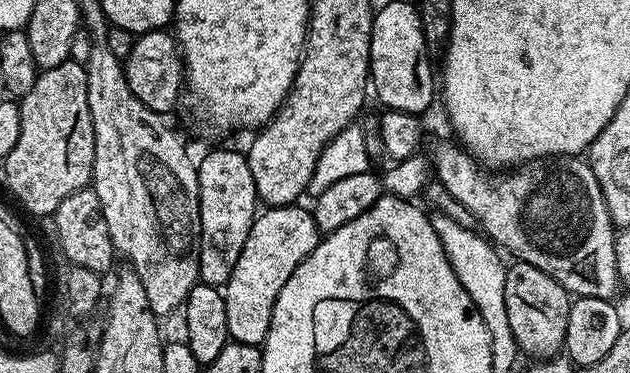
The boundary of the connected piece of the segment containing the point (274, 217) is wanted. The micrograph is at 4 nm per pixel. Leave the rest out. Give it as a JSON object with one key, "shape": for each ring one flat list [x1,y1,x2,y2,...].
{"shape":[[294,203,286,204,284,208,268,207,263,210,267,212,260,211,249,230,249,238,245,238,245,250,241,250,241,258,237,258,237,266,233,266,233,274,222,289,227,335,236,344,262,345,269,334,269,322,273,318,273,306,277,302,277,294,281,294,281,286,289,282,289,274,293,274,296,266,319,245,321,233,315,225,314,215,308,209,306,212,299,207,298,203]]}

